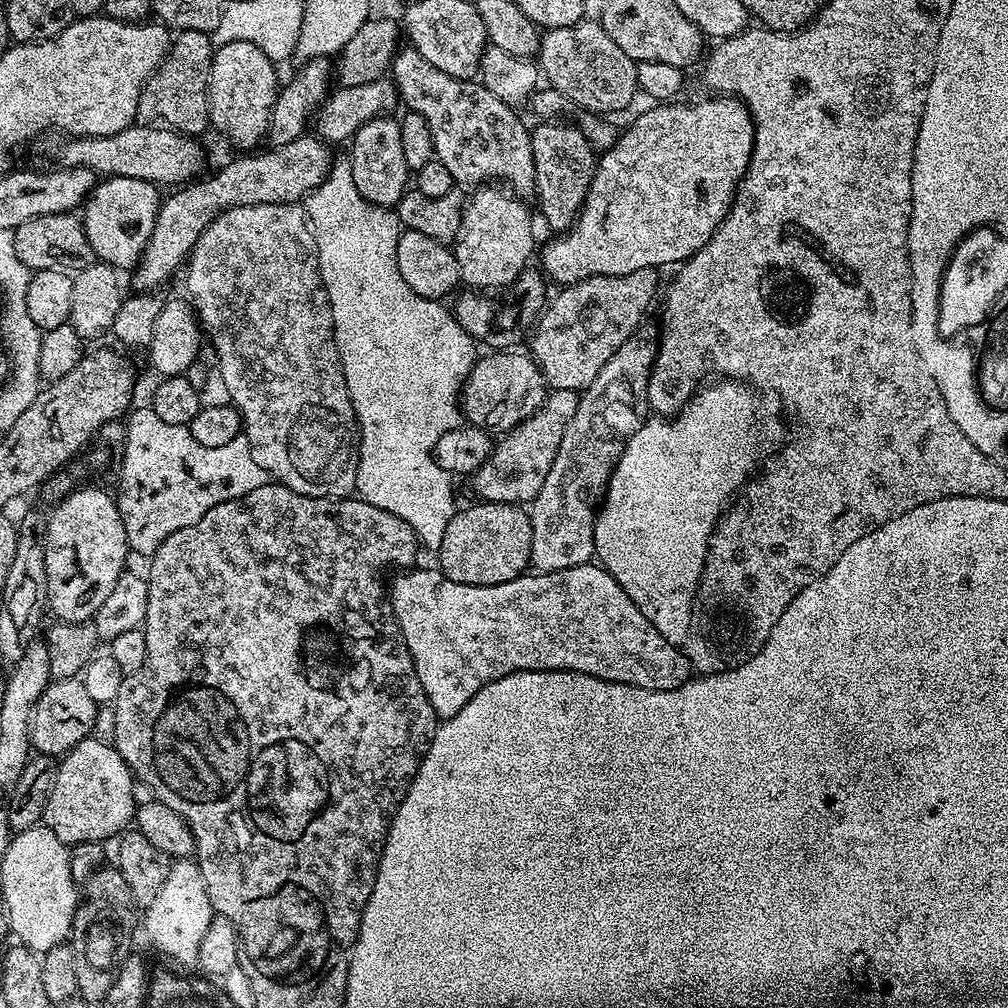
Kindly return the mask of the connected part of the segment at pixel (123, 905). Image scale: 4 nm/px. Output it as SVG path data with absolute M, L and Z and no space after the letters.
M105 866L84 885L76 906L70 943L77 959L78 994L89 1005L97 1005L110 992L118 970L132 954L132 936L138 926L136 905L126 880L114 866Z

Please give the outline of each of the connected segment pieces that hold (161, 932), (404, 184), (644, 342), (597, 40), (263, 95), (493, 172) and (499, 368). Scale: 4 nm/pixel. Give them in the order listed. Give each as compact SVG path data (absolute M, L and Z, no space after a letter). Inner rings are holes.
M185 858L173 861L170 874L167 875L165 885L159 890L158 897L144 910L142 924L145 924L153 946L160 953L182 966L195 967L198 948L215 914L205 884L201 880L199 865Z
M391 115L379 116L352 135L352 153L347 153L350 170L354 174L354 186L366 202L377 204L380 208L392 208L410 188L410 169L402 151L402 130L399 119ZM393 119L393 120L392 120Z
M638 332L630 337L606 362L592 384L579 393L578 410L574 410L574 418L566 422L562 442L558 445L558 454L554 454L554 466L550 466L546 482L542 482L542 490L538 490L538 494L530 501L531 567L536 572L561 572L567 568L587 564L595 557L593 532L596 525L596 506L588 496L597 490L598 494L607 487L608 480L625 450L627 440L647 421L650 412L650 376L655 369L657 345L653 339L650 341L642 334Z
M595 19L547 29L540 37L538 63L547 87L566 94L569 105L577 104L588 114L620 112L638 95L637 61L631 60Z
M230 42L215 49L208 83L210 124L226 139L233 140L240 150L255 149L255 144L269 135L278 91L276 68L260 47L250 42Z
M411 46L401 47L397 51L395 58L392 60L390 79L395 84L397 92L400 93L403 107L407 111L417 112L418 114L422 114L422 118L426 118L426 126L430 126L430 138L434 138L435 159L440 160L442 166L446 166L446 170L450 170L452 179L457 185L472 184L471 186L480 186L485 182L503 182L515 195L521 198L528 198L528 195L531 197L535 193L535 166L534 155L531 149L532 133L529 125L526 126L520 121L521 113L517 109L506 106L506 102L498 102L498 98L494 98L494 94L490 94L490 90L486 90L484 85L475 79L459 80L458 78L450 78L450 74L442 74L442 70L438 70L438 66L430 66L430 62L426 62L426 58L422 58L422 54L418 54L418 50Z
M492 350L473 364L472 372L464 382L464 391L460 393L462 416L471 427L485 430L500 428L501 433L506 433L542 406L550 389L544 383L536 361L527 351L520 351L524 350Z

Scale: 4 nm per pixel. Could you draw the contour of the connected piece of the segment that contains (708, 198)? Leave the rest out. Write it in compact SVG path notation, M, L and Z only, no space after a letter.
M716 94L713 100L700 100L697 104L678 104L679 102L660 102L656 108L648 108L628 129L621 131L616 137L615 144L607 149L597 159L596 173L590 182L589 193L581 206L580 214L567 232L557 235L544 248L544 264L542 271L549 281L556 286L577 284L580 280L594 278L595 275L624 275L634 274L643 268L663 269L663 264L680 264L683 260L695 257L702 250L702 246L713 243L716 231L724 219L729 219L732 211L732 201L736 199L736 187L746 174L748 163L754 150L756 131L752 116L743 100L731 94Z

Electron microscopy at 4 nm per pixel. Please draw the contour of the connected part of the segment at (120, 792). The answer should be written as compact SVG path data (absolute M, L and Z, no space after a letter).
M95 738L83 740L78 742L78 746L64 753L59 761L52 788L49 789L44 804L43 823L50 830L54 830L54 834L58 834L60 841L69 846L95 840L108 842L111 836L119 837L133 823L138 807L135 787L137 788L134 773L122 758L122 754L118 754L115 743L107 744Z

